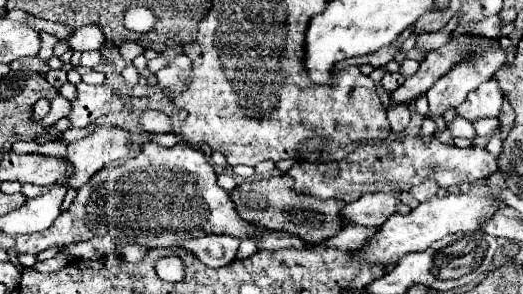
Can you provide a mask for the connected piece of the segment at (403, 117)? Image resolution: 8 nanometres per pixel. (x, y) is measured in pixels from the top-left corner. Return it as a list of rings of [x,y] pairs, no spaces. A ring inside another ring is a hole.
[[[393,104],[387,108],[387,118],[391,122],[391,132],[401,132],[409,124],[409,104]]]

